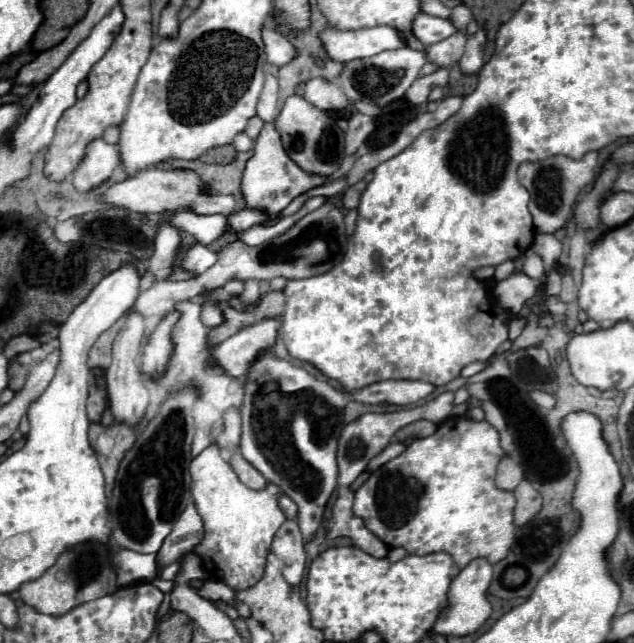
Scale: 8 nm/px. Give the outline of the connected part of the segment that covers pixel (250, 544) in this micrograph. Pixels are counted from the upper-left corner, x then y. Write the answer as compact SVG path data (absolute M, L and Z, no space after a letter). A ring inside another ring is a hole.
M215 442L191 460L189 472L195 508L203 518L203 524L207 526L207 534L195 548L195 554L213 560L215 568L219 568L221 572L223 582L233 590L255 586L263 576L271 540L279 526L285 522L285 514L277 504L277 496L281 494L279 486L269 484L263 490L247 488L223 458L221 448Z

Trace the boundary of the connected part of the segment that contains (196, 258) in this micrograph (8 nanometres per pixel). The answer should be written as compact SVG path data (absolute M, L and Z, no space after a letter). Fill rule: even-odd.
M195 242L187 252L185 252L185 258L181 262L183 270L191 272L191 276L199 276L203 274L205 270L209 270L213 264L217 262L217 254L213 250L209 250L207 246Z

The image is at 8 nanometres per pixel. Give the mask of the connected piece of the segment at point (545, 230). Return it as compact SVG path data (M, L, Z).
M589 152L581 160L571 160L567 156L551 156L541 162L525 162L519 166L519 182L531 194L529 212L533 216L533 226L537 234L553 234L567 224L577 194L595 180L595 168L597 152Z

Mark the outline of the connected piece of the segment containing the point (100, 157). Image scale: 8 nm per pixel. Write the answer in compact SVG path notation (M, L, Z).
M95 140L87 146L85 160L73 172L71 180L79 192L91 192L99 184L107 182L113 170L119 166L119 148L105 140Z

